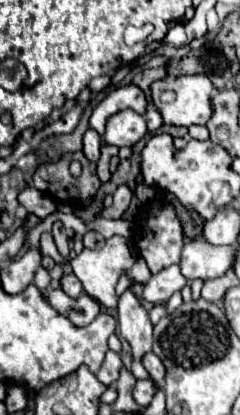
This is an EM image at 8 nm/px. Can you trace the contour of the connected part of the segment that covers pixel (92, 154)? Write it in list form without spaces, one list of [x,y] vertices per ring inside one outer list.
[[[87,129],[83,135],[83,153],[89,161],[99,159],[99,149],[101,149],[101,137],[95,129]]]

